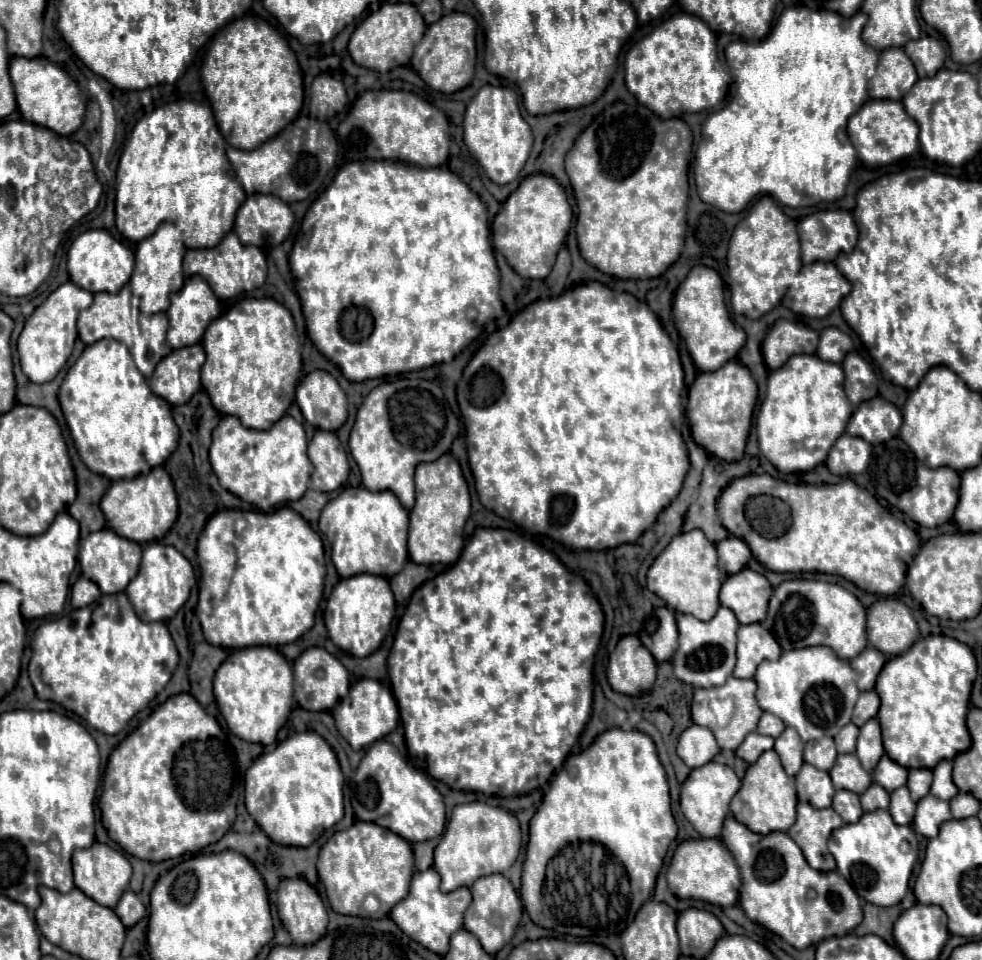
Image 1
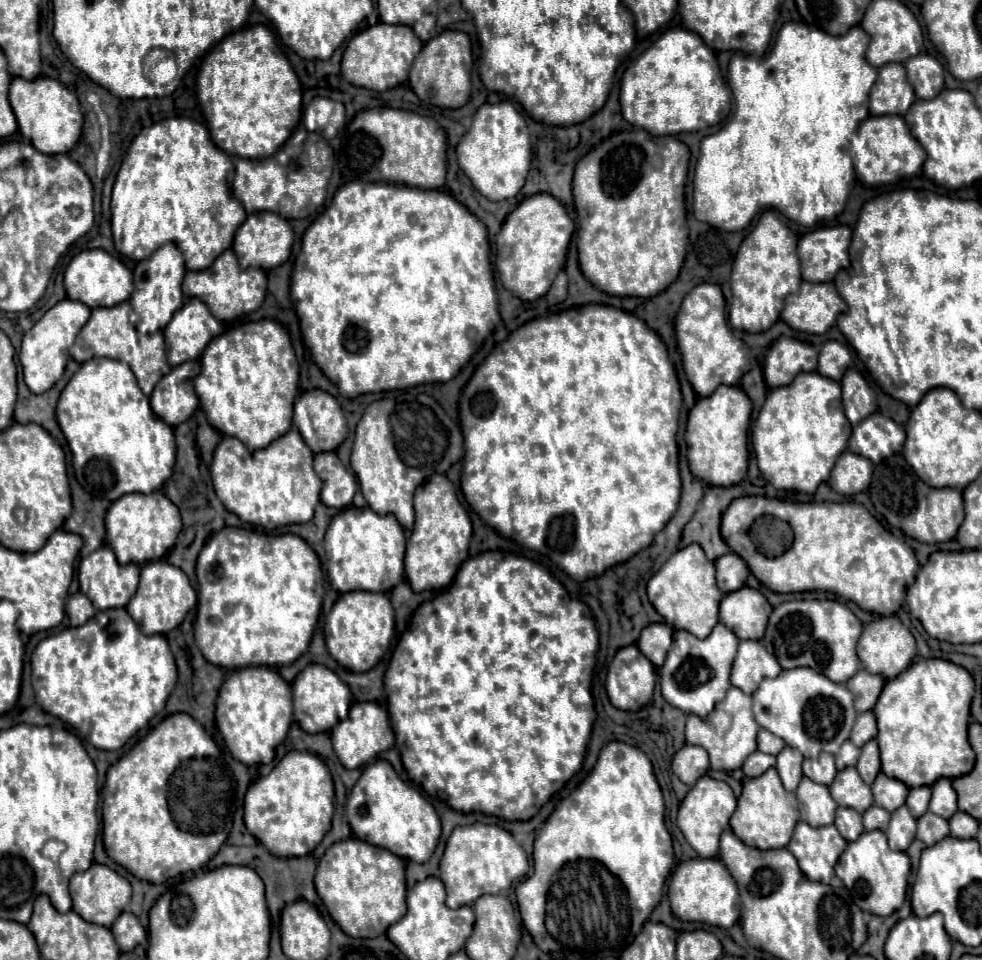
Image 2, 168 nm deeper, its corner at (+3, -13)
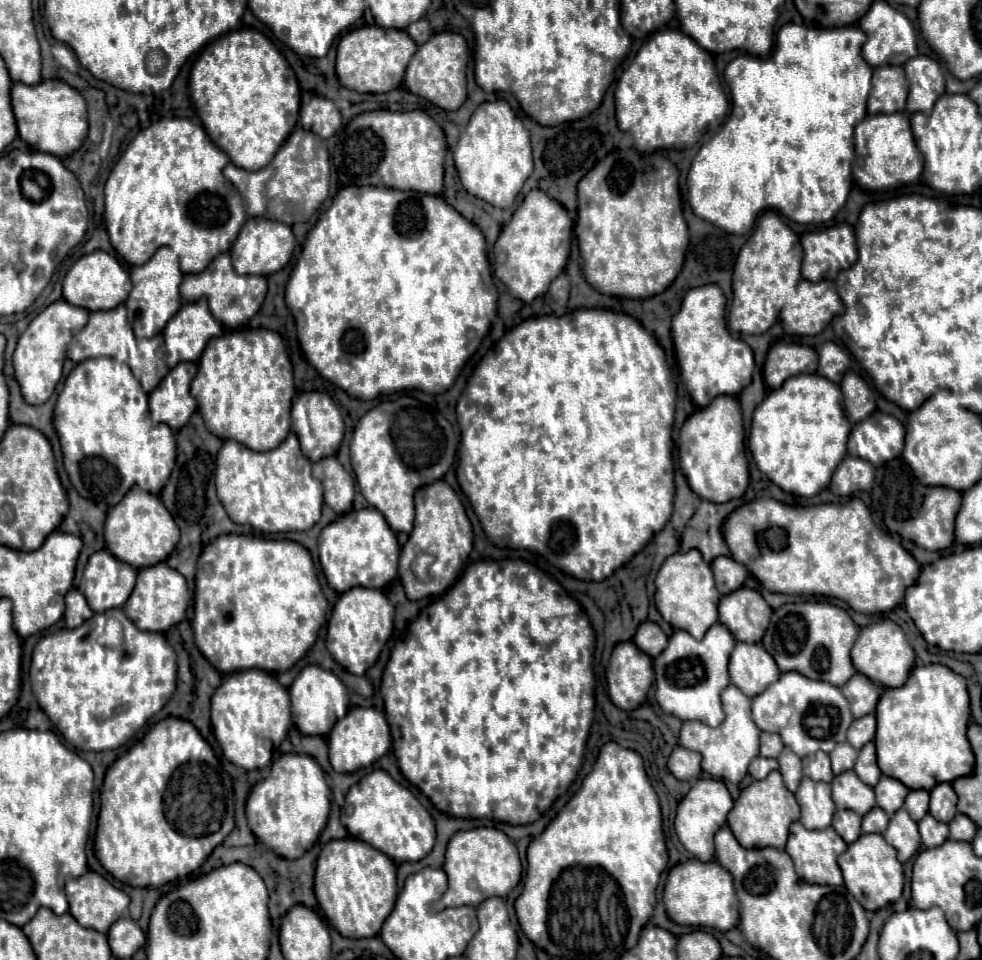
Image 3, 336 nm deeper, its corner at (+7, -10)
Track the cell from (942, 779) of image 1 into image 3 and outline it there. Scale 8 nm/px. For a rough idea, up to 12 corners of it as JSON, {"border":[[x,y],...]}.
{"border":[[951,783],[931,789],[929,813],[949,823],[957,809]]}

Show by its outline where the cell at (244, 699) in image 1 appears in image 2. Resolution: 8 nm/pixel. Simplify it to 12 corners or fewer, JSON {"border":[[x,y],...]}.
{"border":[[273,668],[233,670],[215,722],[231,756],[269,764],[293,720]]}

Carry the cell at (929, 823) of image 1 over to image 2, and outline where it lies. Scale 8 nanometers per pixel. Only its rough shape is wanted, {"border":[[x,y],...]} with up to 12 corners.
{"border":[[927,812],[917,820],[917,838],[933,846],[949,836],[949,822]]}

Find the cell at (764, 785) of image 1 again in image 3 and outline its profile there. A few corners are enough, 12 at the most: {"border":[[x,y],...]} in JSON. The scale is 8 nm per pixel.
{"border":[[779,771],[745,787],[727,823],[745,849],[783,849],[799,819]]}

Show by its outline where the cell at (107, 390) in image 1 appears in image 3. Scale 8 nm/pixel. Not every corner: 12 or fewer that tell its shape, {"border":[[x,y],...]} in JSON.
{"border":[[87,359],[55,405],[81,497],[157,495],[175,435],[129,365]]}

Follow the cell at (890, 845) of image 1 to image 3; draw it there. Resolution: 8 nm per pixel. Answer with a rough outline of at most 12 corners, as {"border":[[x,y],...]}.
{"border":[[883,835],[839,857],[847,891],[867,909],[895,903],[903,865]]}

